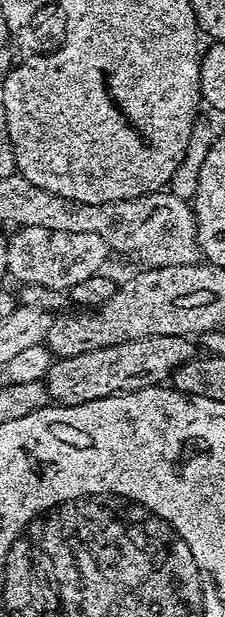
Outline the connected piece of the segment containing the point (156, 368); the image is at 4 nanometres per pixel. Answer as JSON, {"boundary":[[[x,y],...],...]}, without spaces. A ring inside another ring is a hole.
{"boundary":[[[153,335],[120,345],[108,345],[80,357],[68,357],[51,362],[50,372],[44,376],[46,392],[55,404],[71,407],[104,397],[136,393],[140,389],[161,387],[176,369],[195,358],[195,340],[185,335]]]}

